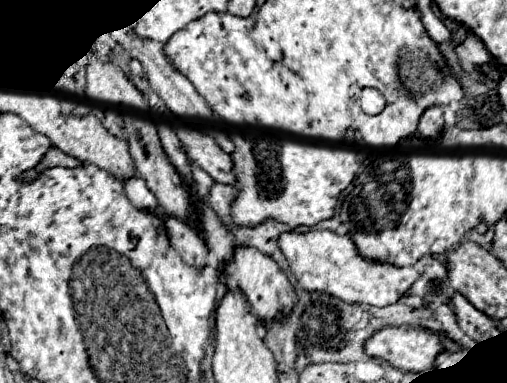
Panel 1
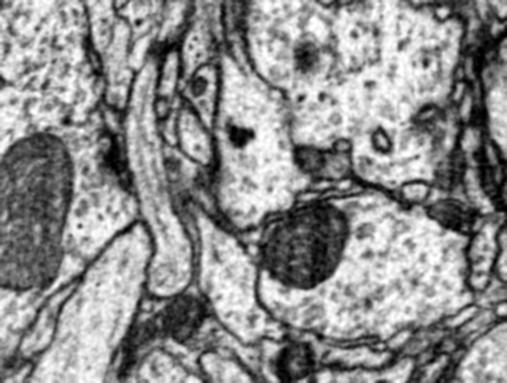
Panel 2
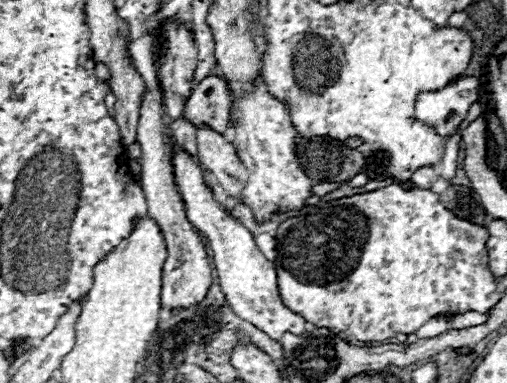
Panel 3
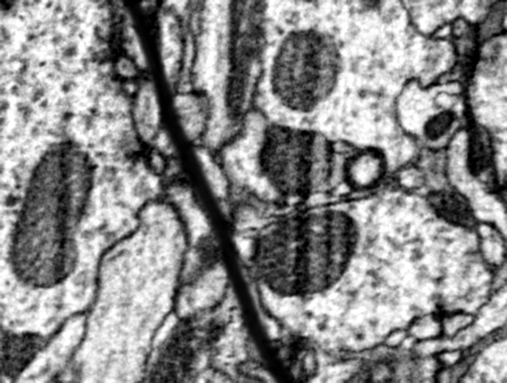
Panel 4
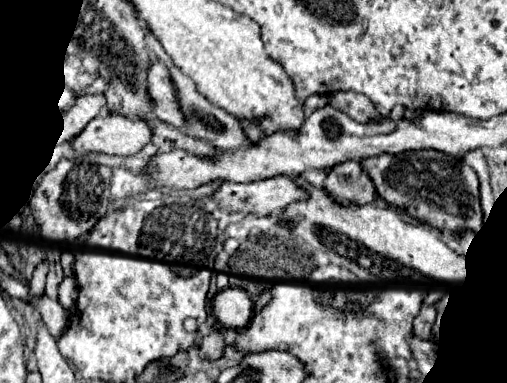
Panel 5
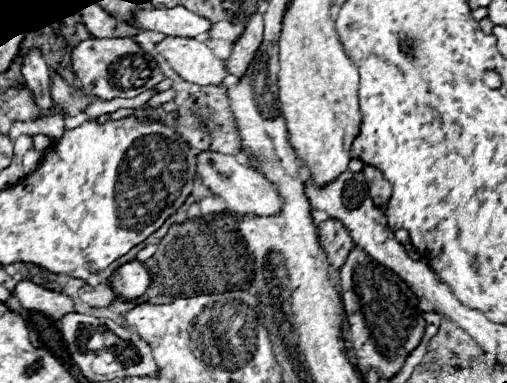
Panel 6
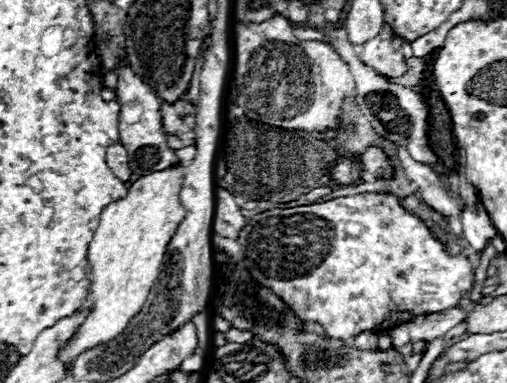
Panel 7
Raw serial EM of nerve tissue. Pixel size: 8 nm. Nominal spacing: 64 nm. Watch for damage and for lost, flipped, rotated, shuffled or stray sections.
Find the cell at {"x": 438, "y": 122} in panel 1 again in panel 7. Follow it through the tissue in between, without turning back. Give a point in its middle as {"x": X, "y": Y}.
{"x": 375, "y": 161}

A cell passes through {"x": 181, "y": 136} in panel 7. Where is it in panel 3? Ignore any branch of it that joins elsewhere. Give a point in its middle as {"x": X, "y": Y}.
{"x": 210, "y": 104}

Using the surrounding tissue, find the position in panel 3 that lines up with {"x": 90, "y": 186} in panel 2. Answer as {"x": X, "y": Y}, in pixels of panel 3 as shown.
{"x": 103, "y": 195}

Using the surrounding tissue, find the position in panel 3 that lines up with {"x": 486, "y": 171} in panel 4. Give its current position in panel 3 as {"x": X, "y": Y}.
{"x": 495, "y": 167}

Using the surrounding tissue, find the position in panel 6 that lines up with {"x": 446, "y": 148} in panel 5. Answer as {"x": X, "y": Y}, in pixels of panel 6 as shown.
{"x": 413, "y": 292}

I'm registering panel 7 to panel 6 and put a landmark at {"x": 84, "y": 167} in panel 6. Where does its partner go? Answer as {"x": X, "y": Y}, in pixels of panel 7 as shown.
{"x": 352, "y": 296}

